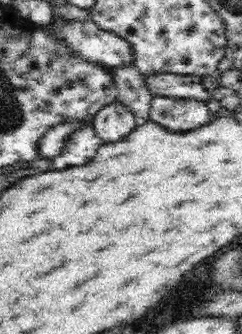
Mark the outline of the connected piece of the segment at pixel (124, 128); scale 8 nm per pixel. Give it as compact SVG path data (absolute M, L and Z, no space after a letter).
M116 99L93 115L91 125L102 141L120 141L134 131L136 123L139 122L132 110Z

